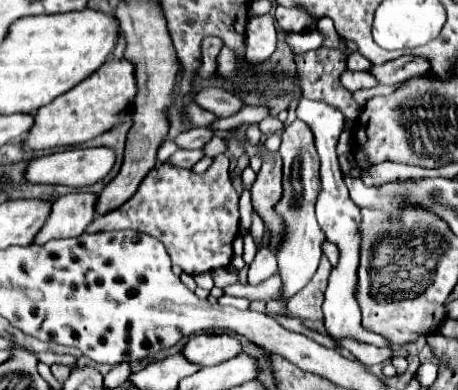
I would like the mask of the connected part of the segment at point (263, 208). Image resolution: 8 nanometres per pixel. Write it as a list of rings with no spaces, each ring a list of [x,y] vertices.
[[[267,153],[263,157],[263,165],[251,189],[251,197],[253,197],[255,213],[261,215],[261,219],[265,221],[265,229],[271,231],[271,247],[276,248],[281,242],[285,229],[279,215],[275,215],[273,211],[273,205],[281,197],[281,155]]]

